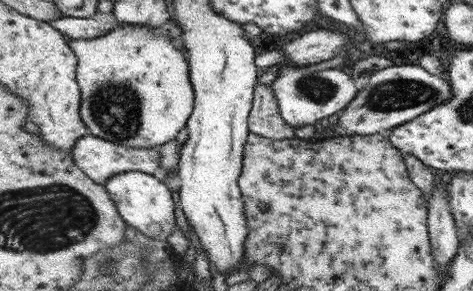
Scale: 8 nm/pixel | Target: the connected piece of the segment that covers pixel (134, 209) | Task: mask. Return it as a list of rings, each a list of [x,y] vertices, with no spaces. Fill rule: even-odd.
[[[127,171],[111,177],[106,185],[111,191],[112,199],[115,200],[124,219],[130,226],[137,227],[149,238],[166,240],[174,229],[174,199],[172,191],[158,181],[158,177],[143,171]]]

